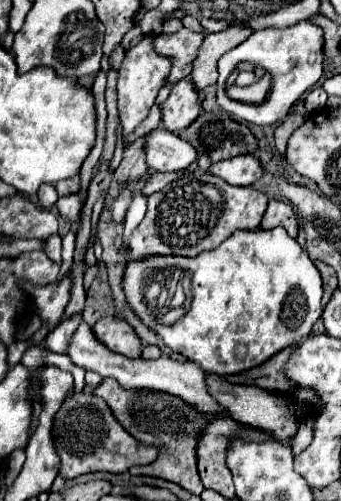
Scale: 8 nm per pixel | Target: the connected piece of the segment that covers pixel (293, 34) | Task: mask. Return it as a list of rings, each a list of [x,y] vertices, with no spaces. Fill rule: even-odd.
[[[300,21],[292,27],[286,29],[260,29],[254,31],[244,43],[240,43],[238,47],[234,47],[232,51],[228,51],[220,61],[218,61],[218,77],[216,83],[216,100],[221,109],[226,113],[256,123],[256,125],[272,125],[276,121],[282,121],[290,107],[300,99],[300,95],[304,91],[308,91],[320,77],[322,77],[322,61],[324,61],[324,53],[322,53],[322,45],[324,45],[324,37],[322,37],[322,29],[312,25],[310,21]],[[238,63],[252,63],[254,67],[262,67],[270,73],[272,77],[272,87],[268,97],[259,105],[242,103],[242,101],[234,101],[226,95],[226,80],[228,75],[236,69]]]

